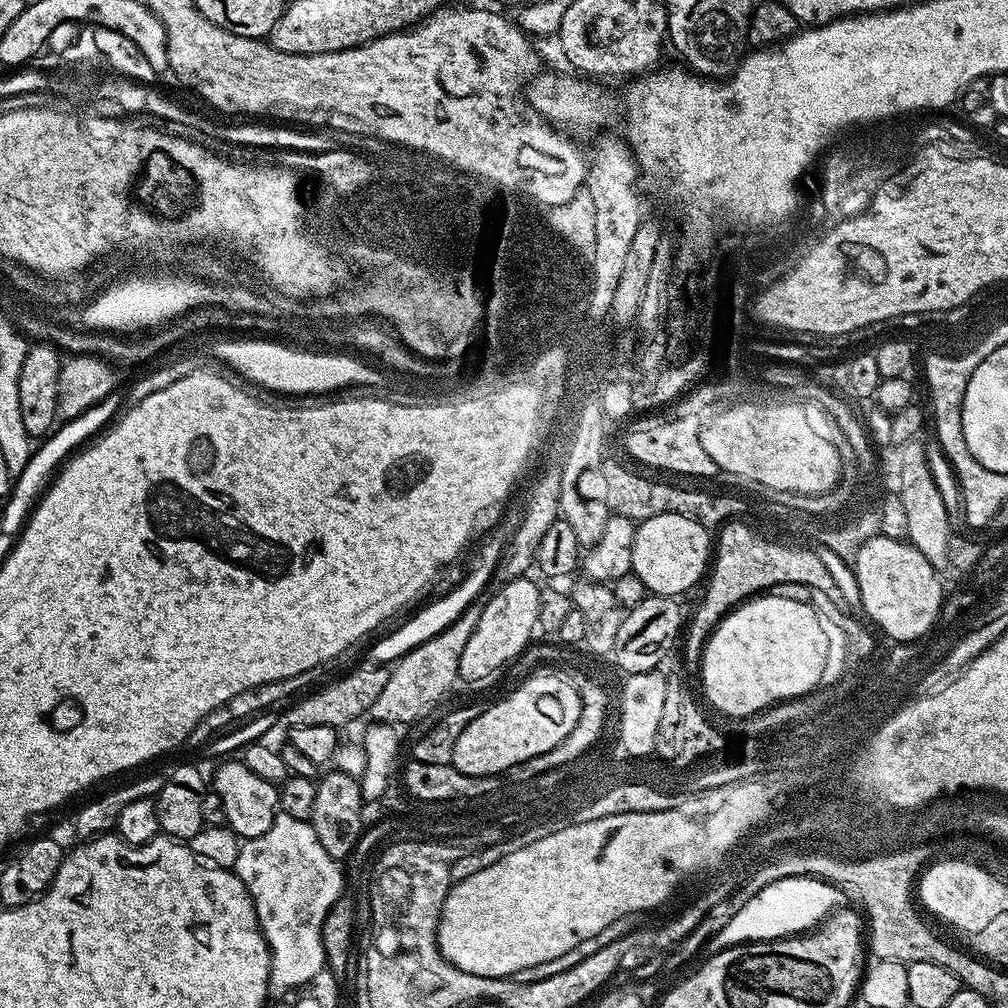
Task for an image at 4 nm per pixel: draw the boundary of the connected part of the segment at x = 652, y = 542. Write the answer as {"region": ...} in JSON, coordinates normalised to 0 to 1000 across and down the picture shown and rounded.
{"region":[[[673,509],[653,510],[644,516],[631,520],[631,529],[627,535],[627,567],[639,579],[644,588],[653,591],[675,593],[678,587],[683,587],[690,578],[697,576],[700,564],[704,560],[704,545],[708,536],[703,525],[697,524],[690,516]]]}

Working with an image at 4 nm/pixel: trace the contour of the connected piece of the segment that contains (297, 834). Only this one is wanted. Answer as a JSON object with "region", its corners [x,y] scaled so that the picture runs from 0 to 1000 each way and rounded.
{"region":[[[275,805],[264,827],[256,827],[256,831],[239,836],[232,864],[248,887],[262,934],[266,936],[266,970],[271,981],[294,980],[297,976],[306,976],[317,963],[322,963],[320,916],[333,893],[342,884],[341,865],[337,861],[340,861],[338,854],[323,847],[309,816],[288,812],[288,808],[283,806]]]}

